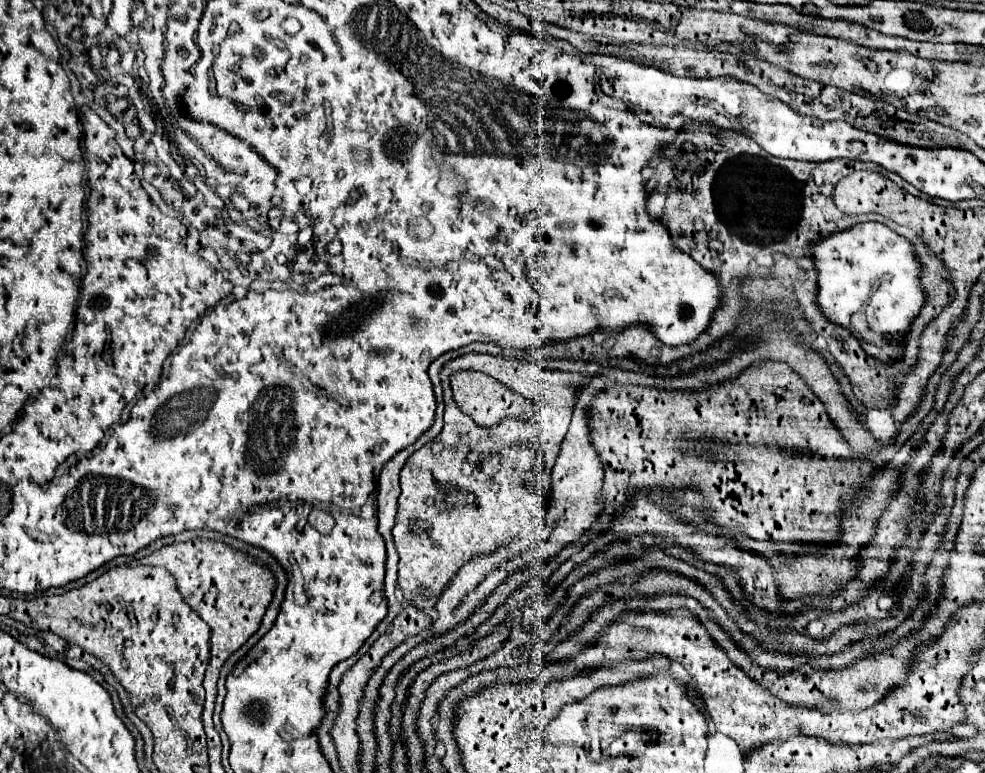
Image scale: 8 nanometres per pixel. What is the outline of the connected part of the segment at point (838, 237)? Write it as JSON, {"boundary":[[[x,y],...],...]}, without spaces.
{"boundary":[[[858,223],[854,227],[846,227],[828,237],[812,241],[812,261],[818,273],[816,303],[822,309],[824,317],[830,323],[854,331],[866,355],[882,363],[902,359],[902,351],[896,351],[896,347],[900,349],[904,345],[912,321],[920,315],[926,303],[924,287],[920,283],[922,265],[912,243],[882,223]]]}

